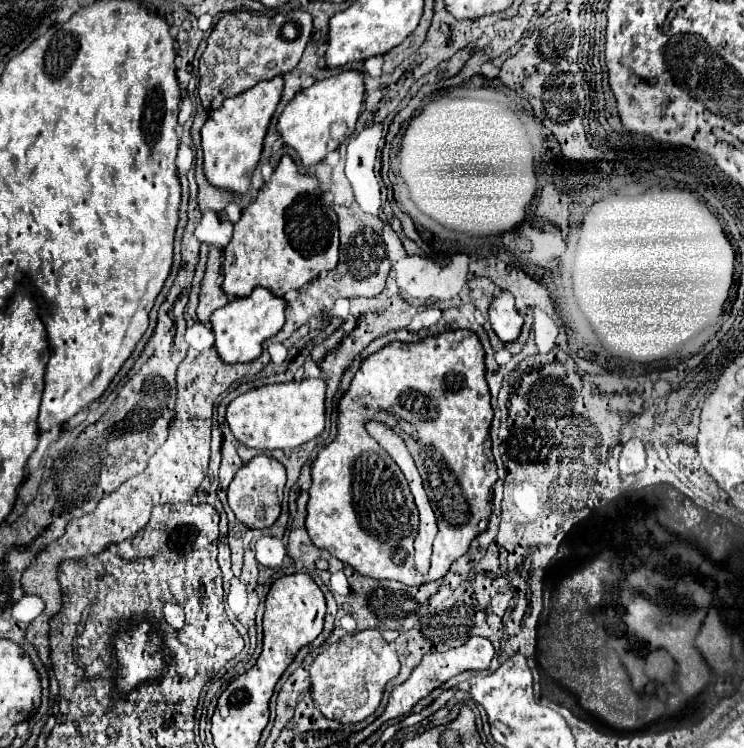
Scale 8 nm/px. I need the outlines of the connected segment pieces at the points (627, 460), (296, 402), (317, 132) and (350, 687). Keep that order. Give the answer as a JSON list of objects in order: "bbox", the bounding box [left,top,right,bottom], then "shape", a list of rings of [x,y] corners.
[{"bbox":[619,438,645,476],"shape":[[[633,438],[623,446],[621,458],[619,458],[619,470],[623,476],[637,474],[645,466],[645,446],[641,440]]]},{"bbox":[227,378,327,450],"shape":[[[305,378],[301,382],[283,382],[261,386],[237,396],[227,406],[227,424],[235,438],[259,450],[291,450],[313,438],[325,428],[325,390],[327,384],[319,378]]]},{"bbox":[277,70,365,166],"shape":[[[345,70],[337,76],[317,80],[313,86],[295,94],[295,98],[285,106],[283,114],[279,116],[277,130],[283,142],[297,150],[305,166],[321,162],[329,150],[339,148],[343,140],[347,140],[353,130],[355,122],[361,114],[365,98],[365,74],[359,70]]]},{"bbox":[311,630,399,724],"shape":[[[363,630],[347,634],[323,650],[311,664],[311,696],[317,710],[341,724],[357,724],[371,716],[383,698],[385,686],[399,674],[399,658],[391,644],[387,644],[377,630]]]}]

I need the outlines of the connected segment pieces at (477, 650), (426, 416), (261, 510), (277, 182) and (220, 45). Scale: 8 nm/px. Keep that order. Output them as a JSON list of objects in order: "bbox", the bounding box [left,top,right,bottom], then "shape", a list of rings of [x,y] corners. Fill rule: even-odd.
[{"bbox":[377,636,493,724],"shape":[[[481,636],[471,638],[467,644],[463,644],[463,646],[459,646],[459,648],[451,648],[451,650],[441,652],[441,654],[427,654],[427,656],[421,660],[421,664],[413,670],[413,674],[407,678],[407,682],[403,682],[401,686],[397,686],[397,688],[391,692],[389,704],[387,704],[385,712],[383,712],[383,716],[377,720],[377,724],[383,724],[383,722],[387,722],[387,720],[393,720],[393,718],[397,718],[397,716],[403,716],[403,714],[411,712],[411,708],[413,708],[419,700],[427,698],[435,688],[443,686],[449,678],[453,678],[453,676],[457,676],[457,674],[461,674],[461,672],[467,672],[467,670],[477,670],[477,672],[487,670],[489,664],[491,664],[491,660],[493,660],[493,644],[491,644],[487,638],[481,638]]]},{"bbox":[305,330,497,586],"shape":[[[447,330],[411,344],[391,342],[365,358],[349,390],[339,402],[337,436],[327,448],[319,452],[311,466],[313,486],[309,490],[305,520],[311,542],[317,548],[331,552],[343,564],[349,564],[355,572],[377,580],[397,580],[407,586],[421,586],[443,578],[451,564],[469,550],[469,544],[481,532],[479,522],[491,516],[489,496],[493,484],[497,482],[497,466],[491,454],[489,426],[493,420],[493,408],[489,400],[491,394],[485,380],[485,350],[477,334],[471,330]],[[371,418],[379,418],[383,422],[397,422],[397,418],[401,418],[415,428],[413,436],[405,432],[405,440],[413,446],[411,454],[423,478],[423,486],[439,526],[427,576],[421,576],[413,566],[413,540],[417,536],[419,524],[413,494],[393,458],[377,442],[373,450],[371,436],[365,430],[365,422]]]},{"bbox":[227,456,285,530],"shape":[[[255,456],[247,464],[243,464],[243,468],[235,474],[227,490],[227,500],[239,522],[243,522],[247,528],[263,530],[269,528],[279,518],[283,488],[285,488],[285,466],[281,466],[271,456]]]},{"bbox":[223,156,339,296],"shape":[[[283,156],[271,176],[269,182],[263,184],[263,188],[259,190],[257,198],[243,210],[239,222],[233,226],[233,238],[231,242],[223,248],[223,290],[227,296],[249,296],[253,292],[255,286],[265,286],[267,290],[273,290],[277,296],[283,296],[285,292],[289,290],[299,290],[303,288],[305,284],[309,284],[313,278],[317,278],[321,272],[327,272],[327,270],[333,270],[337,266],[337,260],[339,260],[339,226],[337,226],[337,216],[333,214],[333,218],[329,218],[329,214],[323,210],[323,198],[321,198],[321,182],[317,176],[309,176],[309,174],[301,174],[297,164],[293,162],[291,156]]]},{"bbox":[199,12,313,110],"shape":[[[229,12],[219,18],[215,28],[207,38],[207,48],[199,58],[199,100],[205,110],[221,108],[223,100],[237,96],[249,88],[253,88],[261,80],[271,80],[273,76],[281,76],[291,72],[311,40],[313,16],[307,12],[289,12],[289,14],[251,14],[251,12]],[[293,22],[297,28],[297,36],[287,40],[283,36],[285,24]]]}]

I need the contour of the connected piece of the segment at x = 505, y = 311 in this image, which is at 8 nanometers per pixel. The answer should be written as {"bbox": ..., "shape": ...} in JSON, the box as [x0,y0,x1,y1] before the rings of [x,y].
{"bbox":[489,292,523,344],"shape":[[[509,292],[497,294],[489,308],[489,322],[503,344],[511,344],[519,338],[523,316],[515,310],[515,298]]]}

